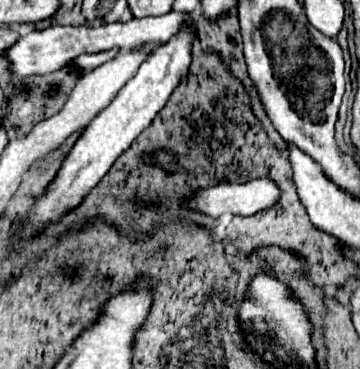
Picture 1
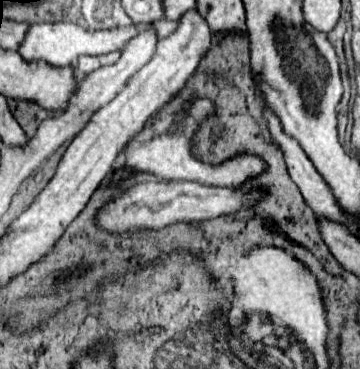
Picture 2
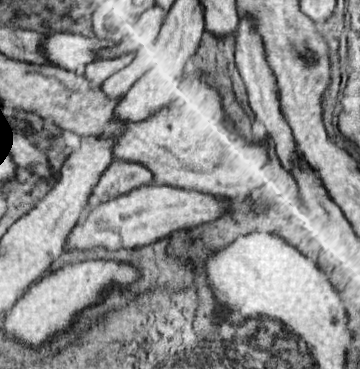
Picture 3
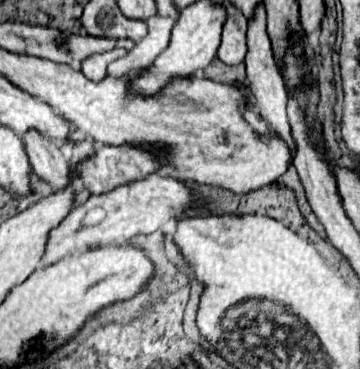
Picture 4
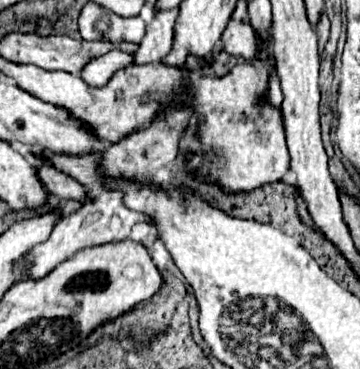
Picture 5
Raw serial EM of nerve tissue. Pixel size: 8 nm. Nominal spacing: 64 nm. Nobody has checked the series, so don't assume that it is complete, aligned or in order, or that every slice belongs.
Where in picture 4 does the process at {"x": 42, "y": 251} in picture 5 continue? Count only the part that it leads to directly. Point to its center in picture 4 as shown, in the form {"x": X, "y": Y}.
{"x": 138, "y": 208}

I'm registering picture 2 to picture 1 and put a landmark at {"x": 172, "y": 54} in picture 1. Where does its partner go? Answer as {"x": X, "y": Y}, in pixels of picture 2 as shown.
{"x": 174, "y": 57}

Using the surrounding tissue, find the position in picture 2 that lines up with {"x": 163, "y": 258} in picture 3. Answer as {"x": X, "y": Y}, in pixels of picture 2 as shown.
{"x": 163, "y": 251}

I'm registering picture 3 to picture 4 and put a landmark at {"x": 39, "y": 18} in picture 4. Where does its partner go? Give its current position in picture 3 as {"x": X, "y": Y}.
{"x": 44, "y": 26}

